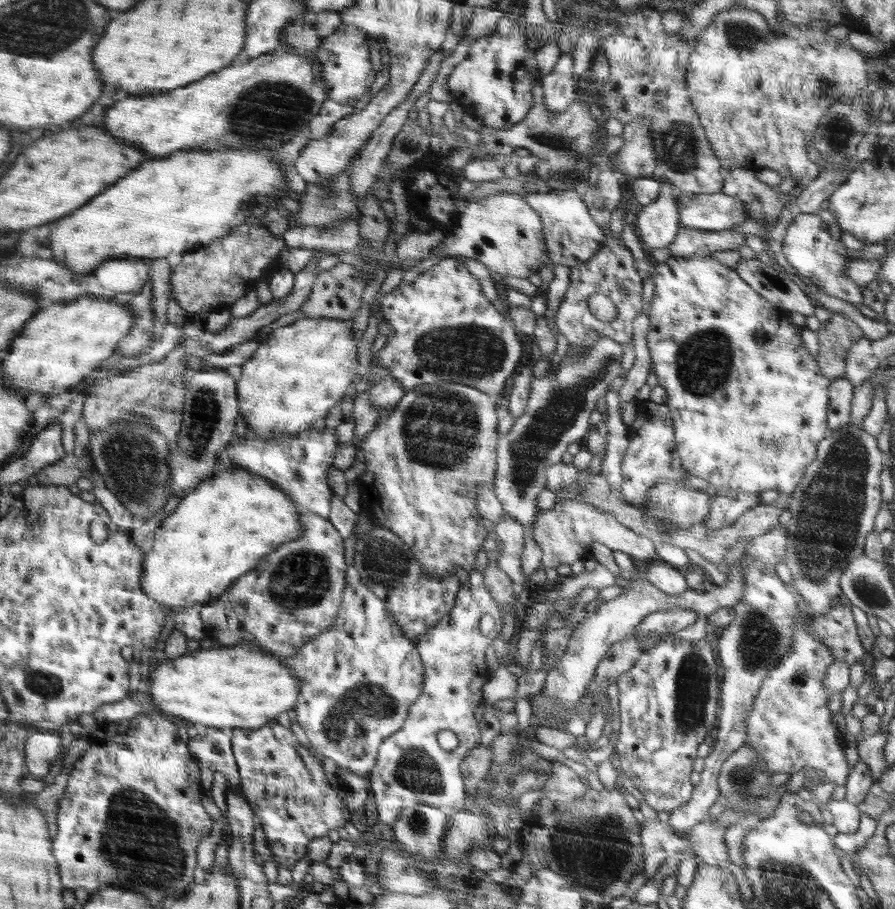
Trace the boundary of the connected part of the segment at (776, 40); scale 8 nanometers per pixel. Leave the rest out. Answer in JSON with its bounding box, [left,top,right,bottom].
[685,7,871,189]

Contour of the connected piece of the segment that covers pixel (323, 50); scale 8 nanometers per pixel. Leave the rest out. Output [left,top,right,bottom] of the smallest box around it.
[314,22,376,106]

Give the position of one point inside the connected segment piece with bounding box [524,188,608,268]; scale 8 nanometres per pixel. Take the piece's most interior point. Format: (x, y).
(571, 235)

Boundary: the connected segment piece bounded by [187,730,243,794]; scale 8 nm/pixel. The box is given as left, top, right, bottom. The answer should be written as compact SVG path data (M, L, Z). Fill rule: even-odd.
M212 730L207 736L190 739L187 750L200 768L212 768L226 777L227 789L243 794L239 769L231 748L231 739L220 730Z

